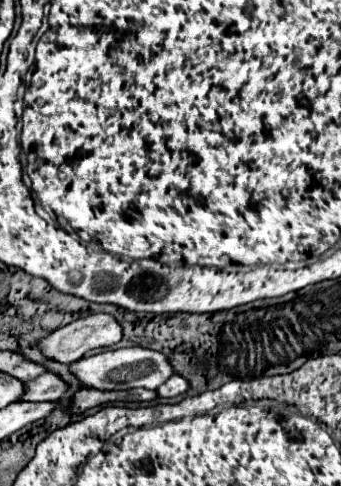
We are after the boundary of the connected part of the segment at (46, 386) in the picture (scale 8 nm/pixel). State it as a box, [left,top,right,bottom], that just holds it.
[20,371,66,403]

